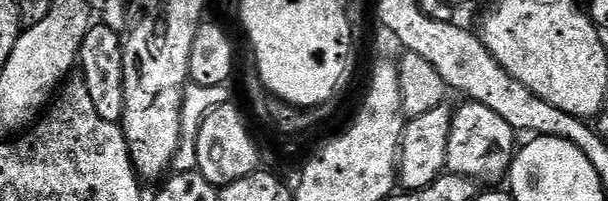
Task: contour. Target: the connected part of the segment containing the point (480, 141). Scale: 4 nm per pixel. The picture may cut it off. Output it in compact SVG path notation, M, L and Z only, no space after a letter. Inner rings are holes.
M472 101L462 102L462 107L456 108L451 125L451 137L447 141L446 168L454 175L462 175L485 185L497 185L506 178L513 165L515 132L499 113L491 113L487 105L479 105Z

